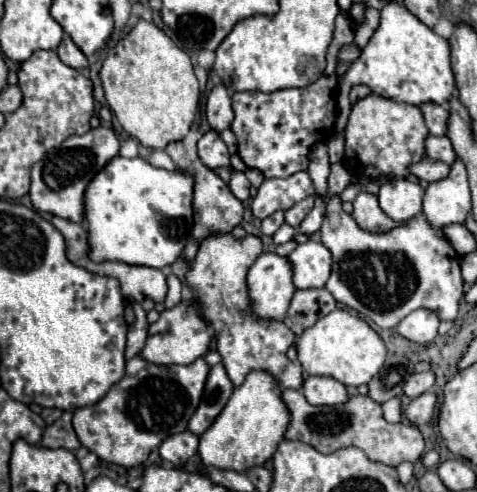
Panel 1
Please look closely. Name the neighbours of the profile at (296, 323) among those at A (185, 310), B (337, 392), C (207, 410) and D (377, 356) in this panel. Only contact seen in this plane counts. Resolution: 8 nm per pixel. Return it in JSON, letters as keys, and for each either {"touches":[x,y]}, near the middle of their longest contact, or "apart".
{"A":"apart","B":"apart","C":"apart","D":{"touches":[317,321]}}

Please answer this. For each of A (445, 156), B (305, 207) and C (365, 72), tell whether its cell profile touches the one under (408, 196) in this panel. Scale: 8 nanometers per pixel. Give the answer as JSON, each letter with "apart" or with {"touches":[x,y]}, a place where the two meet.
{"A":"apart","B":"apart","C":"apart"}

